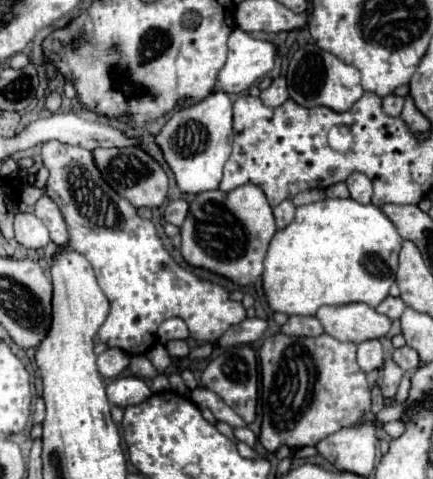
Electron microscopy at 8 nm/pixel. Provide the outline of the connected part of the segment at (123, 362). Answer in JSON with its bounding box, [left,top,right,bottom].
[97,348,131,378]

